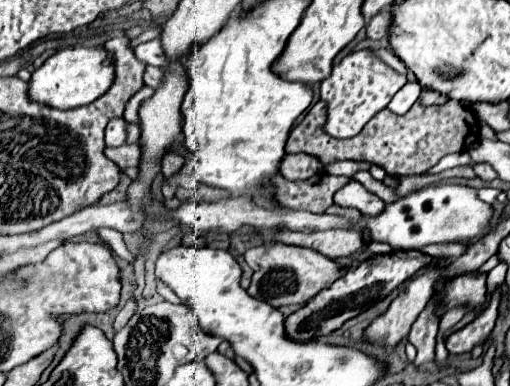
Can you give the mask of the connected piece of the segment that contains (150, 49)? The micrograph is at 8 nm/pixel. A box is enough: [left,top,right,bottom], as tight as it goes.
[133,40,167,68]

